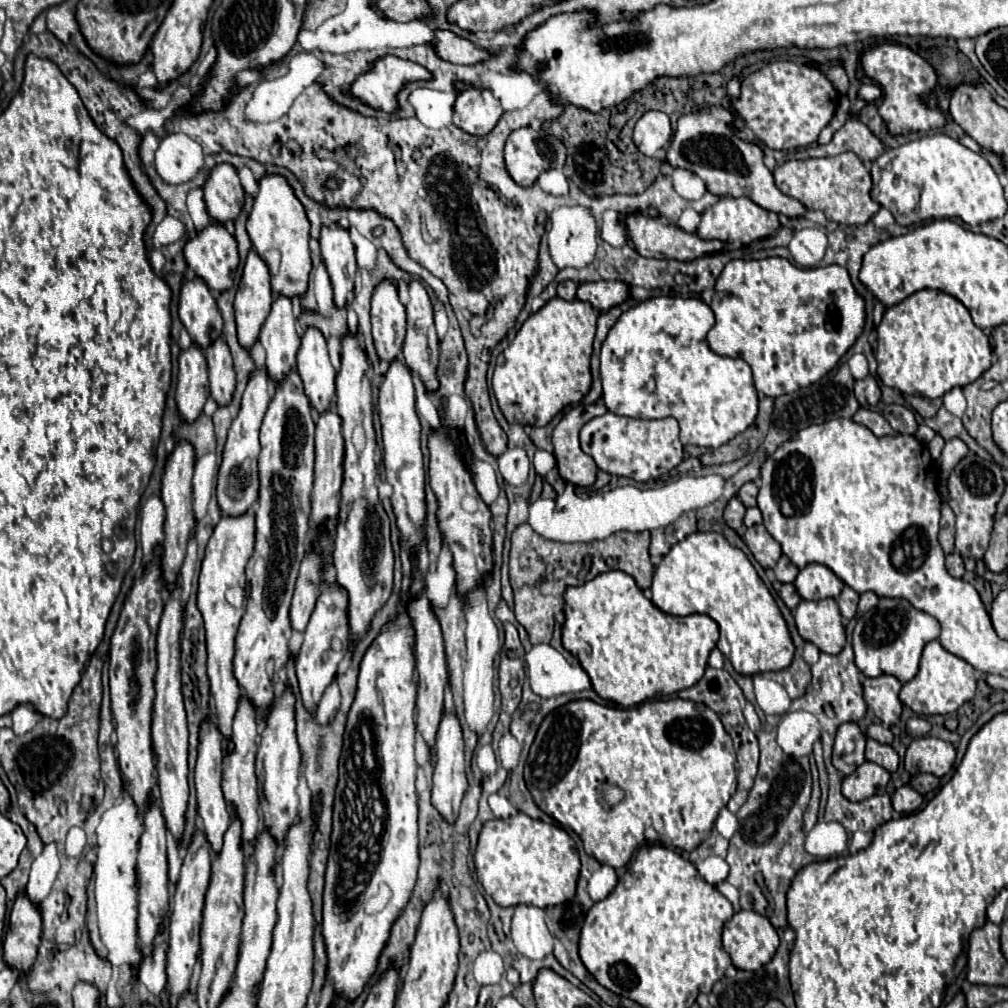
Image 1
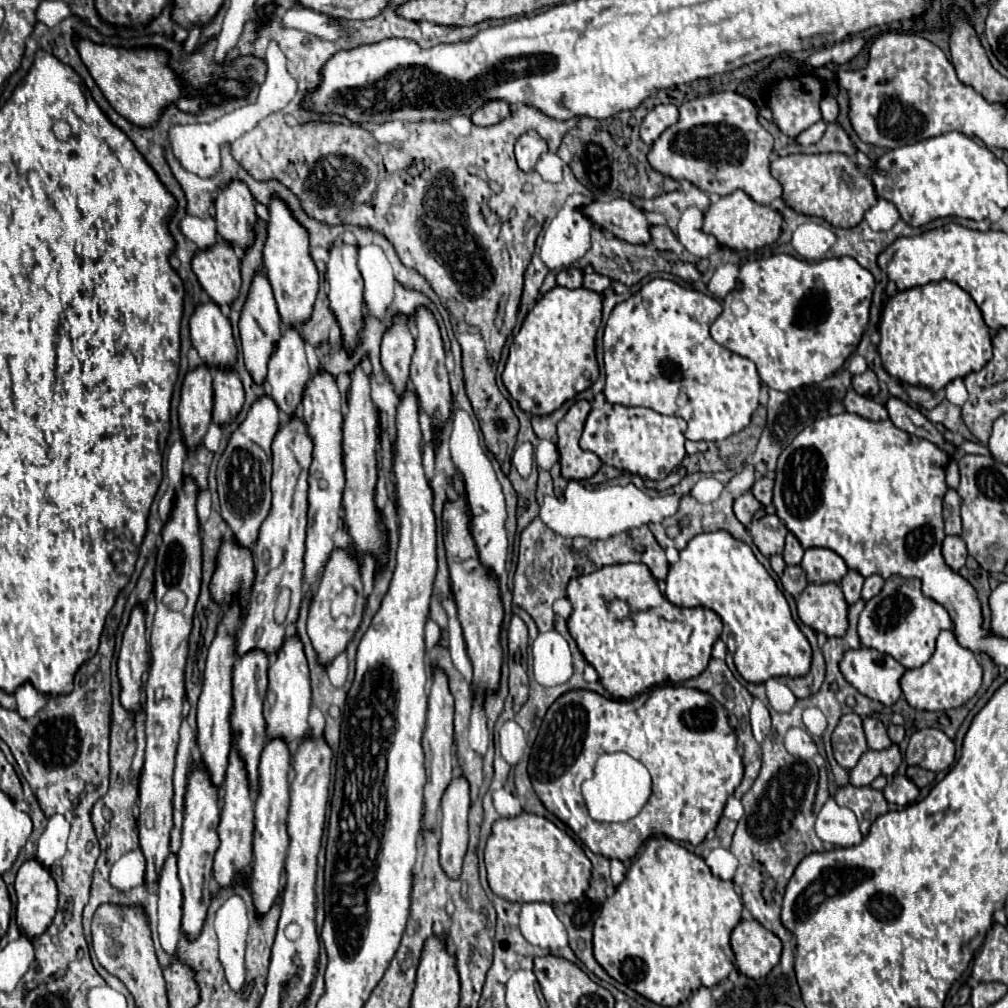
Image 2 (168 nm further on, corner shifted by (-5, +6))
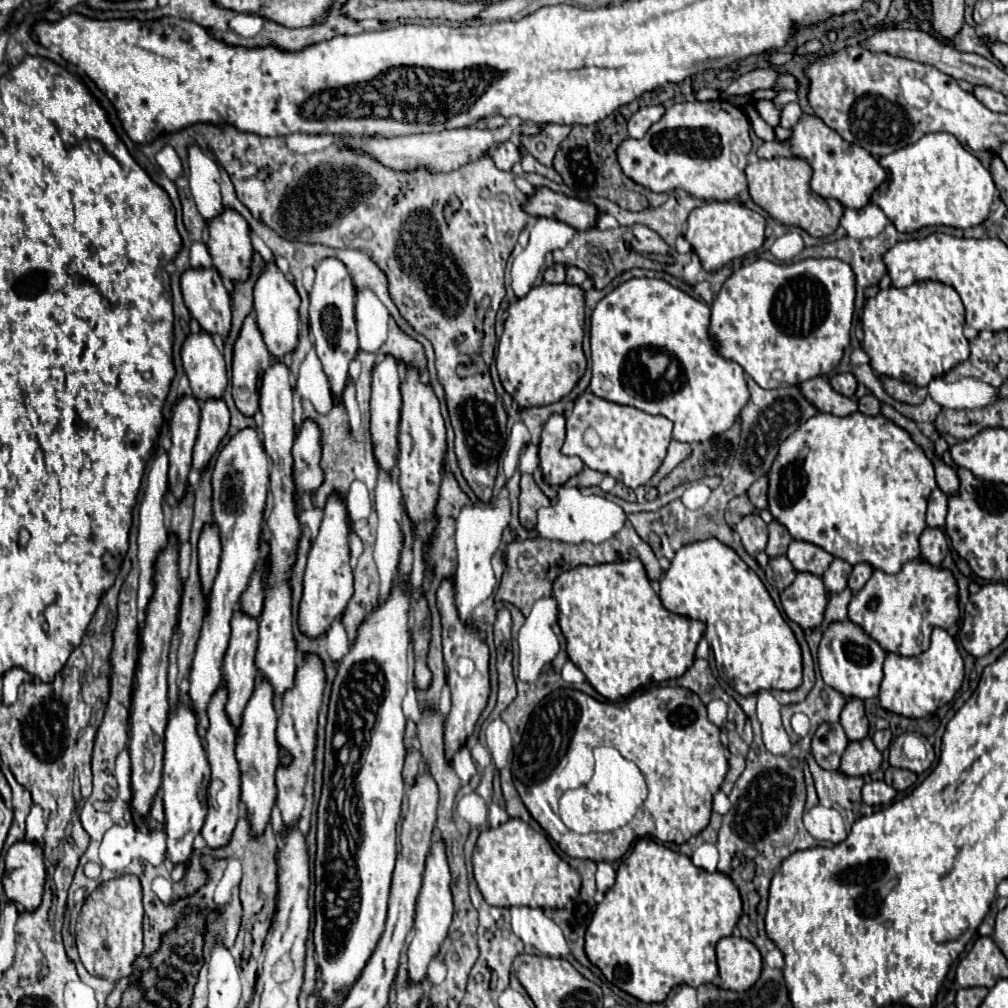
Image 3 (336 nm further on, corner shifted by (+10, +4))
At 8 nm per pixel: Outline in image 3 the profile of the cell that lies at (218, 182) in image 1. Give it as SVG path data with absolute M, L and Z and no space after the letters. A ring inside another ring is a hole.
M224 208L222 214L208 220L208 252L220 276L240 282L248 278L252 244L248 224L234 208Z

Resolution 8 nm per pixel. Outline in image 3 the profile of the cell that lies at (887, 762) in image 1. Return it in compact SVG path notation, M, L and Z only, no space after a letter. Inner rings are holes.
M850 700L840 714L840 724L852 742L860 742L868 736L868 720L864 716L864 706L860 700Z

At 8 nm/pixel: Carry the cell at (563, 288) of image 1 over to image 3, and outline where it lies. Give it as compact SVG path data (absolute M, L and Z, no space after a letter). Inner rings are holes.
M552 264L544 272L544 282L548 282L548 284L562 284L564 278L566 278L566 266L562 266L562 264Z

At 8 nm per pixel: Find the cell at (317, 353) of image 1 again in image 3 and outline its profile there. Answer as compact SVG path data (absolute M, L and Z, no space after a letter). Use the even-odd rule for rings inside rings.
M304 420L296 432L292 446L292 478L296 484L294 500L298 512L304 510L304 496L312 496L324 482L322 460L322 432L314 420Z

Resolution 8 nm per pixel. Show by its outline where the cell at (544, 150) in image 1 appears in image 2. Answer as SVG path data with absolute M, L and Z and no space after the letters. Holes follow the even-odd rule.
M525 132L515 144L517 166L523 172L531 172L543 152L547 152L547 144L535 132Z

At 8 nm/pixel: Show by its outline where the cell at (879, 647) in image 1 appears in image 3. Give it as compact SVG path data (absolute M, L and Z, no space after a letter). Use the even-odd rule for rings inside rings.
M922 558L906 562L898 574L886 574L886 572L874 570L866 586L848 604L848 620L858 624L886 652L894 652L900 656L918 656L928 650L930 634L936 626L948 630L952 624L958 622L958 586L948 570L932 568Z

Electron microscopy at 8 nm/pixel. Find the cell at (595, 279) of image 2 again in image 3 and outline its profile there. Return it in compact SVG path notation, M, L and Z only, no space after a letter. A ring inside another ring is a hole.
M566 268L566 282L568 284L576 284L576 286L582 286L582 282L586 280L586 272L580 270L580 268Z

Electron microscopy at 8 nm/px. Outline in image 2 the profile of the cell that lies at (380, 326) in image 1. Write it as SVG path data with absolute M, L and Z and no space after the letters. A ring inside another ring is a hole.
M397 316L395 324L385 332L381 342L381 366L399 398L407 390L413 348L413 336L407 328L407 320L403 316Z

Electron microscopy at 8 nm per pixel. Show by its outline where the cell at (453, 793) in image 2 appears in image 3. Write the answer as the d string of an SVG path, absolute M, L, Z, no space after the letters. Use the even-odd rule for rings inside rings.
M438 838L432 842L432 850L426 858L426 870L424 880L418 896L418 912L416 912L416 926L408 948L408 976L414 982L420 982L426 976L430 960L438 954L440 944L444 942L448 934L448 926L452 922L452 894L450 894L450 870L448 870L448 858L446 858L446 846L444 840Z

